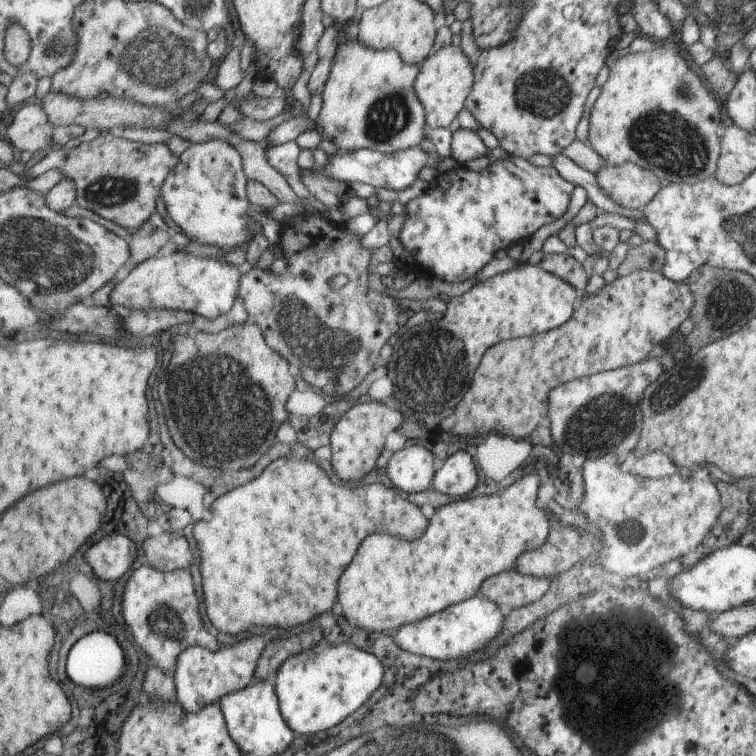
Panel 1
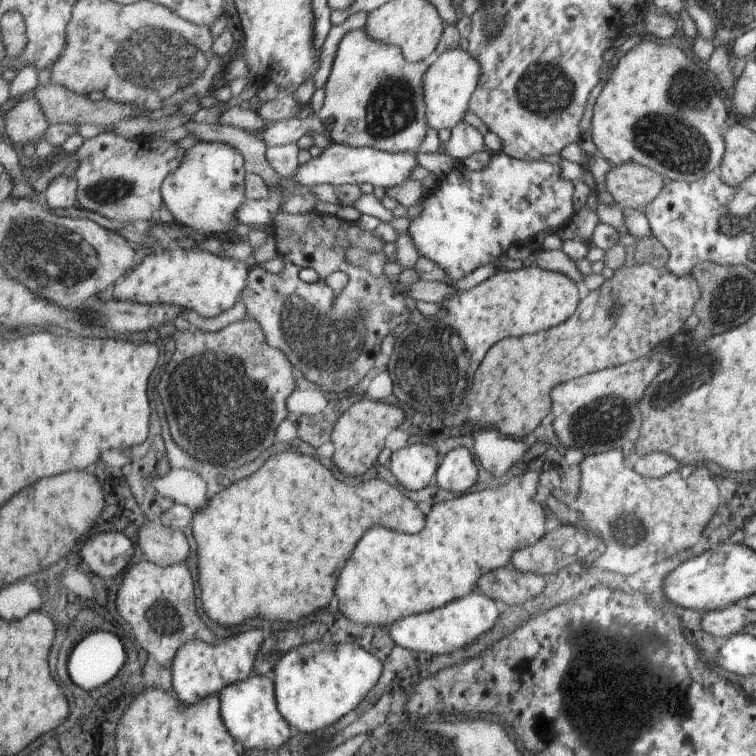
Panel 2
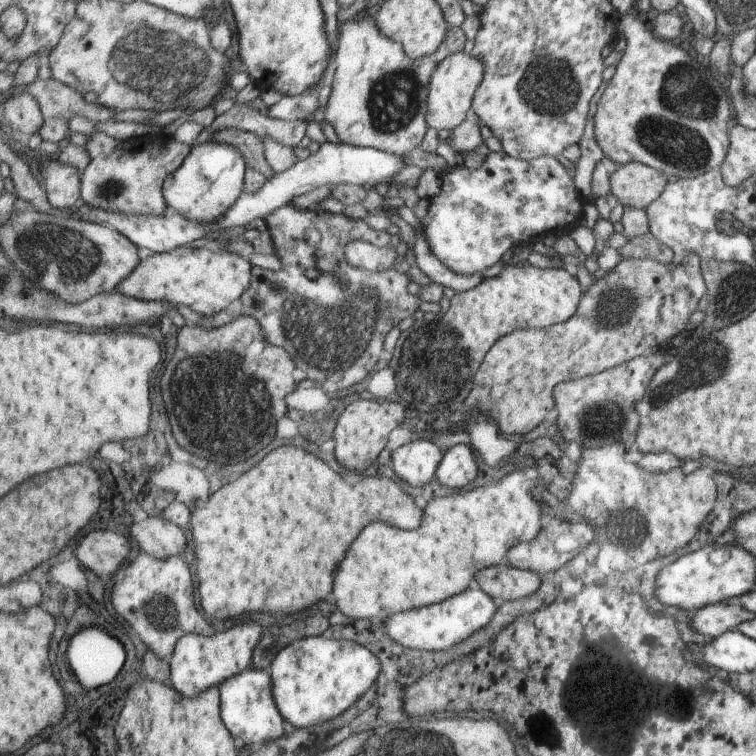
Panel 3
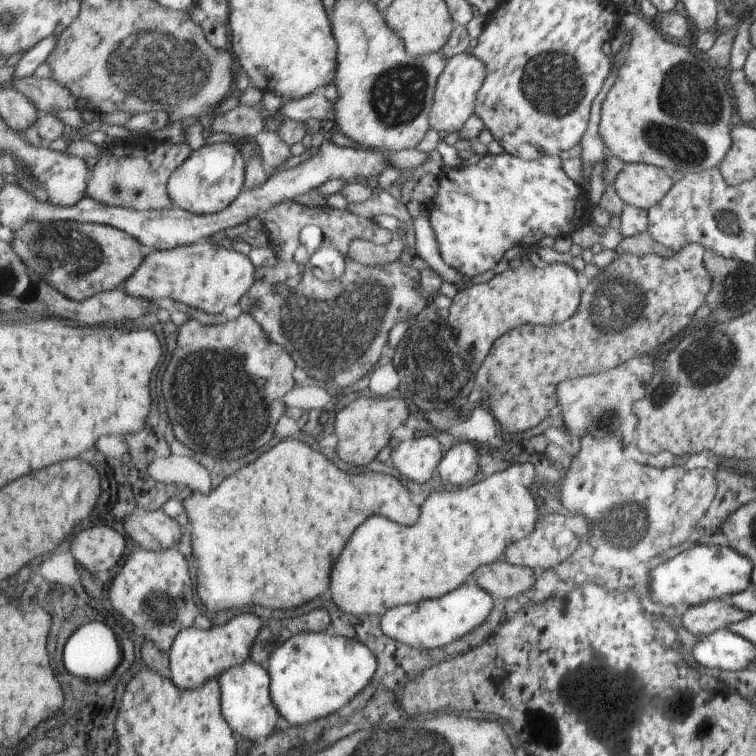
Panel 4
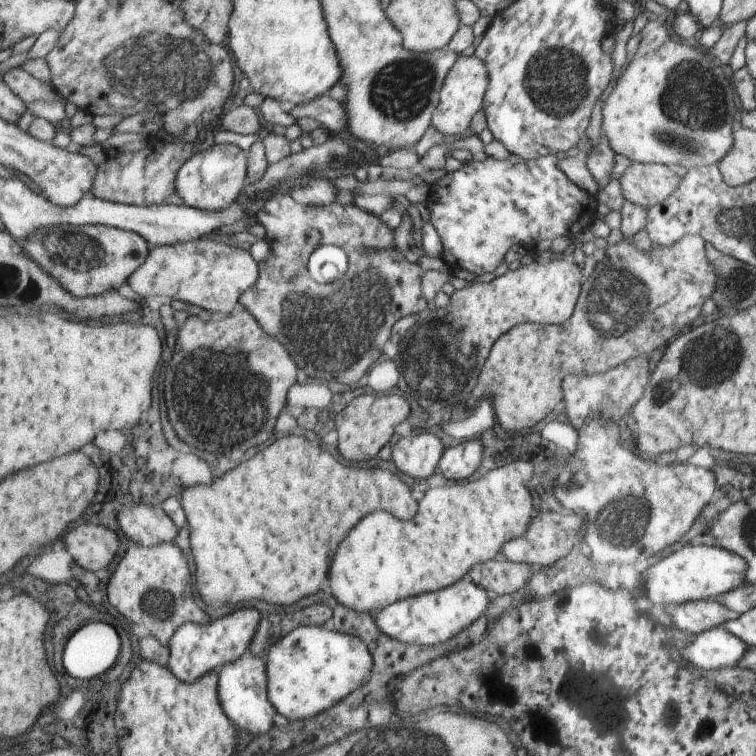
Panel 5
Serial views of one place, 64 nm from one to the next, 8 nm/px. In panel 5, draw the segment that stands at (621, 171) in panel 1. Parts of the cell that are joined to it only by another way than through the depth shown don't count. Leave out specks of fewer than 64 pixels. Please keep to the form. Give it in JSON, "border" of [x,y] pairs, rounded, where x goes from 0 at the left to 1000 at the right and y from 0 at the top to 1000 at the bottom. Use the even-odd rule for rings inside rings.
{"border":[[[836,216],[819,235],[825,265],[858,276],[884,262],[901,243],[885,218]]]}

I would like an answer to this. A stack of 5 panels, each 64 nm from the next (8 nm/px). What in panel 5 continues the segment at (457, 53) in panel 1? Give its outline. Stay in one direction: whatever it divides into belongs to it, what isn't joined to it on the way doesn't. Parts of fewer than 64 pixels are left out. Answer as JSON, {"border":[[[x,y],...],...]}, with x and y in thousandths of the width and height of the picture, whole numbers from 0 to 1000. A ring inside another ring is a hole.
{"border":[[[606,73],[599,90],[590,99],[581,124],[578,149],[573,153],[574,169],[590,180],[606,180],[616,175],[622,169],[627,151],[640,139],[646,114],[647,94],[642,83],[627,73],[620,75]]]}

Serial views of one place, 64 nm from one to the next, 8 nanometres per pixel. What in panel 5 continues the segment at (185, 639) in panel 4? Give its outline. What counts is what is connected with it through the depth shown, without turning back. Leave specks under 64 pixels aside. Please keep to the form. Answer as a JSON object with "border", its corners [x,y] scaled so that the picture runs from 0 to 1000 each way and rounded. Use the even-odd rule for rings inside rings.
{"border":[[[317,804],[302,815],[294,815],[278,824],[251,824],[235,832],[226,849],[225,882],[241,902],[262,902],[267,896],[278,890],[288,889],[304,876],[312,876],[315,870],[329,860],[329,854],[339,841],[341,827],[347,813],[336,804]]]}

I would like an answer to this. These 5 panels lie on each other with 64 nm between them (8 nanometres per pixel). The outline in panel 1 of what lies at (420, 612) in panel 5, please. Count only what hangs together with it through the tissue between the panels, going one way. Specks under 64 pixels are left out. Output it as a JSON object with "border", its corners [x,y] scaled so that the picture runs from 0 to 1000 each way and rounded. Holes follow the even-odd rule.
{"border":[[[638,786],[594,802],[573,816],[561,817],[556,823],[545,823],[526,832],[524,847],[537,861],[558,866],[574,873],[595,873],[611,870],[624,862],[640,857],[651,844],[657,847],[668,833],[668,816],[661,810],[657,798],[651,796]]]}

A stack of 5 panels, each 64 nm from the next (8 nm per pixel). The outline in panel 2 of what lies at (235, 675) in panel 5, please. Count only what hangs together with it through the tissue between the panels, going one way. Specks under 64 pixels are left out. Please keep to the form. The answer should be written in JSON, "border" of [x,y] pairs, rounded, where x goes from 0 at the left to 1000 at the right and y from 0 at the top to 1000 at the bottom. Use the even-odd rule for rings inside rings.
{"border":[[[333,890],[331,897],[300,909],[290,918],[292,947],[304,974],[320,981],[320,989],[344,989],[344,995],[372,991],[384,976],[384,963],[370,947],[366,934],[365,905],[358,894]]]}

